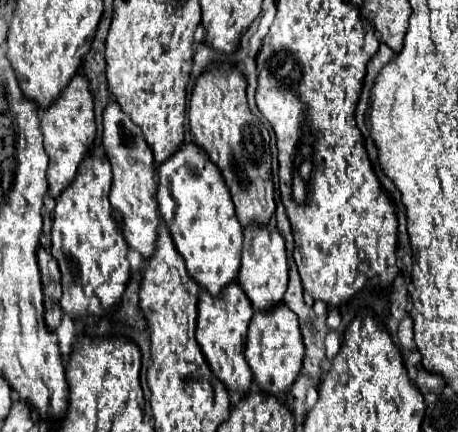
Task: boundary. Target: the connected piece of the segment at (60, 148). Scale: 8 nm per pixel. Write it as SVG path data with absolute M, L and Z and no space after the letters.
M76 73L68 87L58 95L58 99L40 113L40 127L44 135L44 149L50 157L48 165L48 191L52 197L58 197L66 185L78 173L78 165L90 153L92 141L96 137L96 121L94 121L94 99L90 93L90 83L84 73Z

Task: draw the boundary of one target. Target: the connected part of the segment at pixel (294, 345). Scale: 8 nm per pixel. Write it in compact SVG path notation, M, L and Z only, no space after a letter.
M280 303L278 307L270 307L266 311L254 311L248 327L246 361L262 391L266 391L268 395L282 397L298 377L298 371L302 369L302 357L304 343L300 337L298 319L284 303Z

